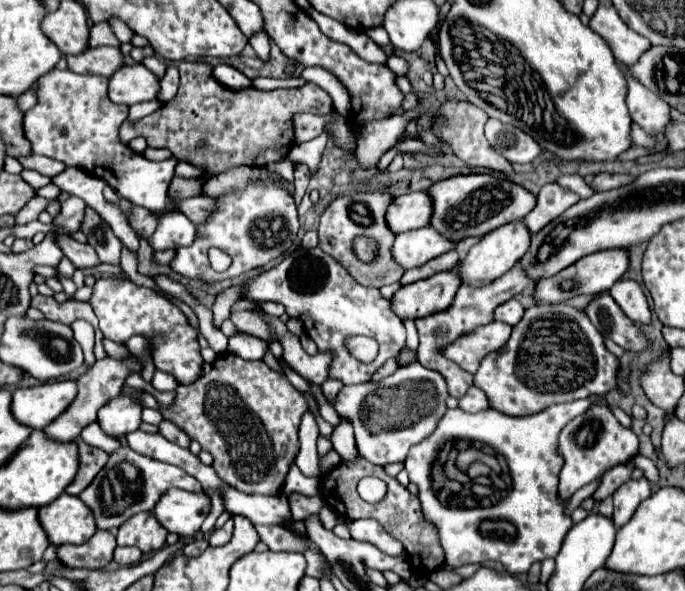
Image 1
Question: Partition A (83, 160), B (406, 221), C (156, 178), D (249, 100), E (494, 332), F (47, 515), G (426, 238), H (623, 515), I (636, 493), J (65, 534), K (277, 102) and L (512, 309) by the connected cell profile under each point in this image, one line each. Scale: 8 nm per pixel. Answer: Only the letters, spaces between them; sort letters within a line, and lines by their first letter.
A C
B
D K
E
F J
G
H I
L

